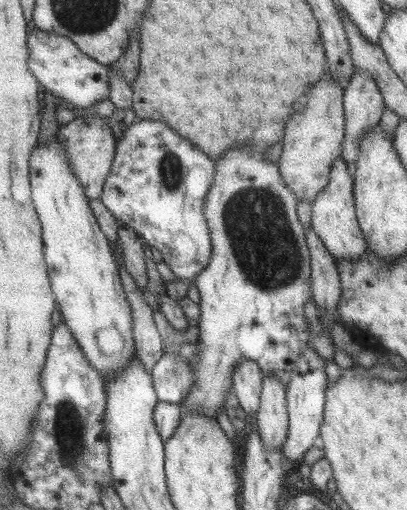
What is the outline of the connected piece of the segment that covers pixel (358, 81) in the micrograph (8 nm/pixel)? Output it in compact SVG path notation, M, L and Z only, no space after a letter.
M357 70L344 86L343 104L345 104L345 138L343 138L343 160L347 164L349 175L354 177L355 163L360 153L359 143L365 139L367 133L373 131L373 127L380 124L383 112L385 112L385 101L379 87L375 84L373 77L367 72Z

